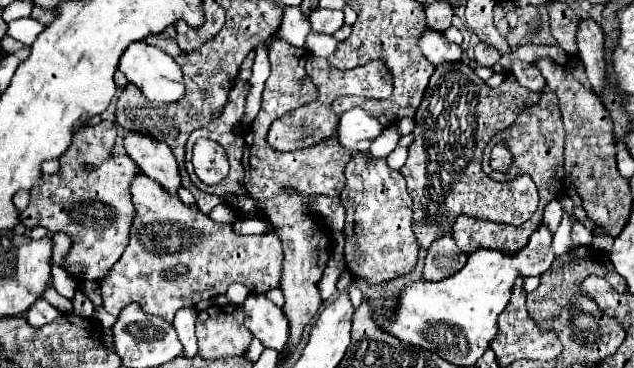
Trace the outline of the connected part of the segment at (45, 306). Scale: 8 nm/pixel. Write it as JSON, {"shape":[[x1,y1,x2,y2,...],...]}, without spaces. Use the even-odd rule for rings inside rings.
{"shape":[[39,298,39,300,37,300,37,302,27,310,25,318,27,318,27,322,29,322,31,326,41,328,41,326,53,322,59,314,61,314,61,312,59,312,55,306,51,306,47,300]]}

